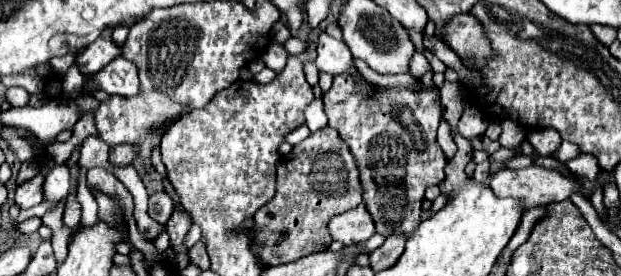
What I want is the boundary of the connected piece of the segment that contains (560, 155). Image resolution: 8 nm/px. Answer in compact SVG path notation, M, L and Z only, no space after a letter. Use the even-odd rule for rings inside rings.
M563 142L561 146L559 146L559 150L553 154L553 158L557 158L559 162L569 162L571 158L575 158L575 156L579 156L581 154L581 150L577 150L575 146L571 146L569 142Z

